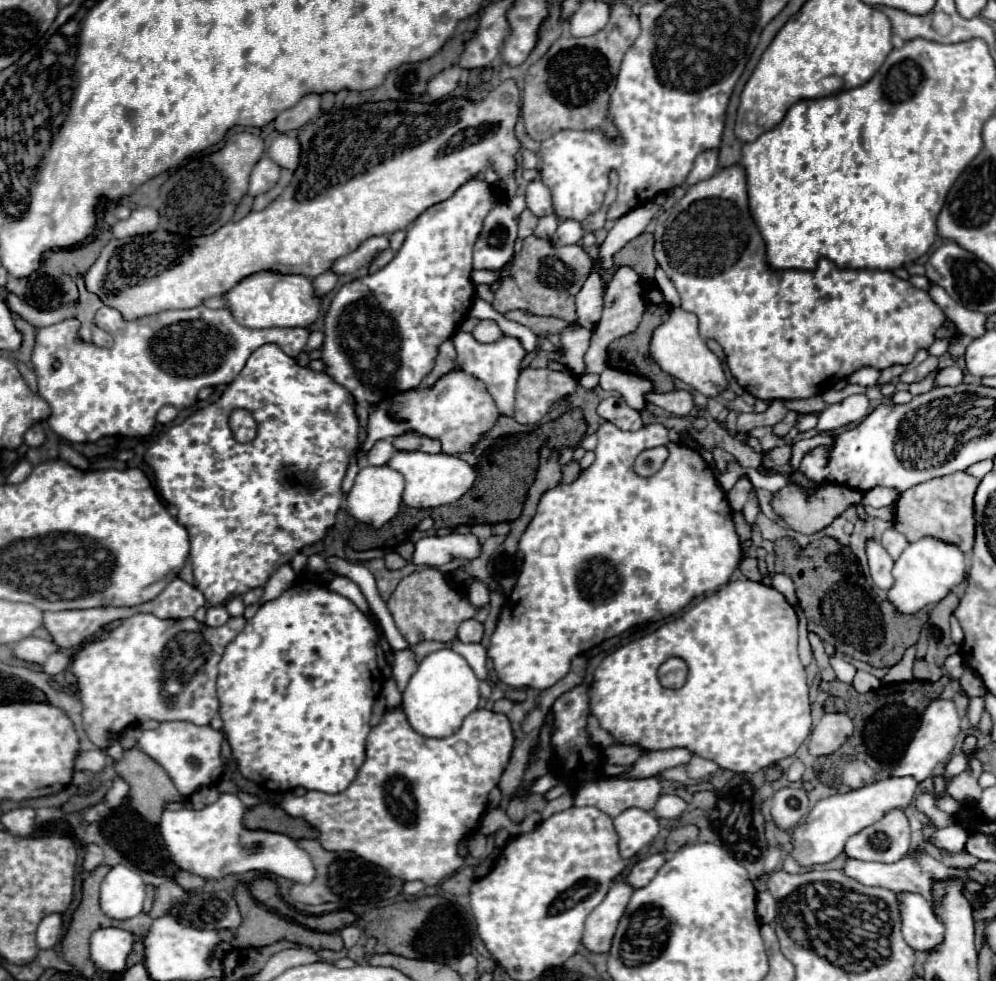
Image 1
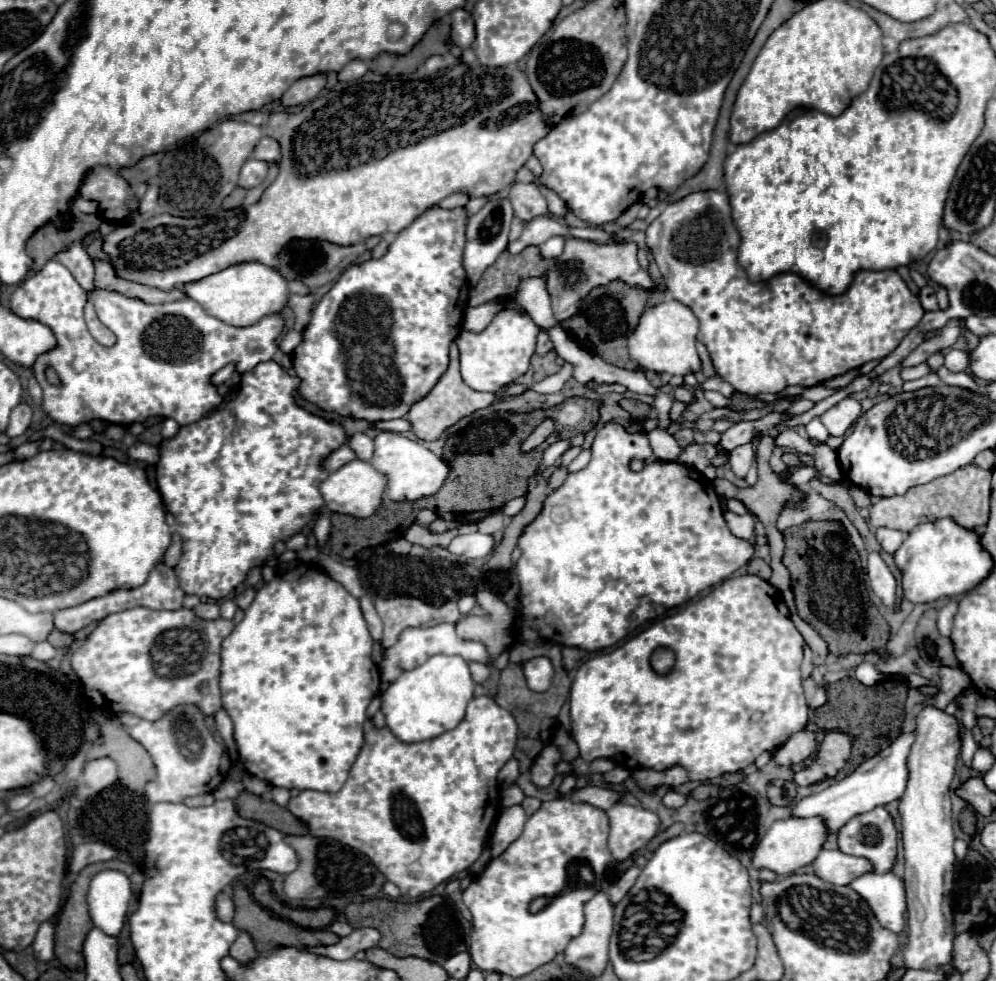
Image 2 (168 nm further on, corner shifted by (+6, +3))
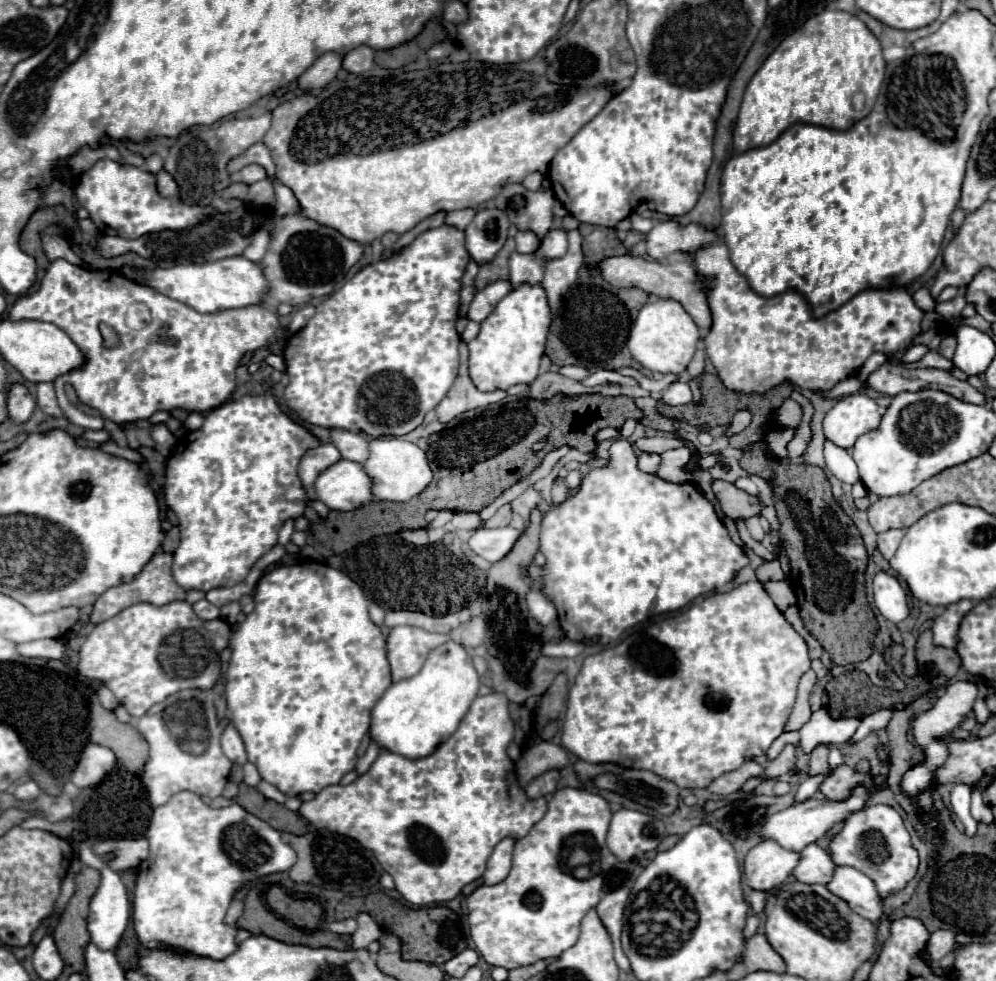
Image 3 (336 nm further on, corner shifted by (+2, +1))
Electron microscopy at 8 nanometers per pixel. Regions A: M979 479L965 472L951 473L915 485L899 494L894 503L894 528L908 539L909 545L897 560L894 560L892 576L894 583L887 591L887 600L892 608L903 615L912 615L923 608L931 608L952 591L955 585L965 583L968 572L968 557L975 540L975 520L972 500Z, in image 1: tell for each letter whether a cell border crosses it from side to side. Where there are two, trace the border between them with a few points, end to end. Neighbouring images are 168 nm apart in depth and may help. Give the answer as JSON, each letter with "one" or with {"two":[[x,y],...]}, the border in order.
{"A":{"two":[[910,542],[923,537],[932,537],[940,541],[953,543],[967,555]]}}

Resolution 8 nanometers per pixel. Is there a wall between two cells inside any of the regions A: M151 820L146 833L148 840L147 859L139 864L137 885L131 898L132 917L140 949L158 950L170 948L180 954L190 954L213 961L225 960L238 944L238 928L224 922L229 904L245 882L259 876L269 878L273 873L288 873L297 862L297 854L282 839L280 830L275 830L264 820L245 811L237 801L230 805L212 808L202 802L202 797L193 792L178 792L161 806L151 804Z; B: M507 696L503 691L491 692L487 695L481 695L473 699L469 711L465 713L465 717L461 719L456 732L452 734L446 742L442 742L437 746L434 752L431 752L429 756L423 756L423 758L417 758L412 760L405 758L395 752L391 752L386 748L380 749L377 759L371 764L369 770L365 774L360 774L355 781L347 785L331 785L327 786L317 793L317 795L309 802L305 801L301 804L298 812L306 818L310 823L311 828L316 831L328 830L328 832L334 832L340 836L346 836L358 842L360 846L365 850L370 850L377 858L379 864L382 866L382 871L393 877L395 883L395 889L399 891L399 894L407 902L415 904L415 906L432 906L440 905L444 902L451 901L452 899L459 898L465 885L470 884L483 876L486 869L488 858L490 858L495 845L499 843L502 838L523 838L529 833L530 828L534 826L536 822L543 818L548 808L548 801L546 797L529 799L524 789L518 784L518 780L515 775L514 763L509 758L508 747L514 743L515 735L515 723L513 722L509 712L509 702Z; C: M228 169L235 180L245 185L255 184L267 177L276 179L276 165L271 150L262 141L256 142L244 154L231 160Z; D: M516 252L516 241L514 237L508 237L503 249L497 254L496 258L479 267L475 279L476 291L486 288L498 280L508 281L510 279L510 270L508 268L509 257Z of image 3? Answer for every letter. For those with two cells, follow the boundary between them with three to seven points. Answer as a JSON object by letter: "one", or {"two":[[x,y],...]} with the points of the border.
{"A":"one","B":"one","C":{"two":[[234,175],[245,164],[256,163],[268,176]]},"D":"one"}

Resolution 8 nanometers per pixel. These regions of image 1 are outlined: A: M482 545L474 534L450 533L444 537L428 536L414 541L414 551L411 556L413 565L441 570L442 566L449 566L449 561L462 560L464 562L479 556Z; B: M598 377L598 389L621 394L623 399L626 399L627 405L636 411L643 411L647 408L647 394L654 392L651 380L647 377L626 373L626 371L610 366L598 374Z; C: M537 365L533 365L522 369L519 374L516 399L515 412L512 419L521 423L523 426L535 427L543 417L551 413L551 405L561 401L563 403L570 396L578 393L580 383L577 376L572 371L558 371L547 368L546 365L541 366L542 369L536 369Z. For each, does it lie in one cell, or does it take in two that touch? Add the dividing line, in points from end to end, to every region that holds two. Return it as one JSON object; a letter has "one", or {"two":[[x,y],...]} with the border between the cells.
{"A":"one","B":"one","C":"one"}

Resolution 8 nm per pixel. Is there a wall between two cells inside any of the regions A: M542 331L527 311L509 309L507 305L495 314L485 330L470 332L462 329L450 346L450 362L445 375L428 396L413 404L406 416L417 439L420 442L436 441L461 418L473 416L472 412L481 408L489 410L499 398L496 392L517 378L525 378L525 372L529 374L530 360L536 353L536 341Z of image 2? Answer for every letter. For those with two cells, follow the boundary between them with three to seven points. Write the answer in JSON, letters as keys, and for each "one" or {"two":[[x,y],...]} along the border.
{"A":{"two":[[454,343],[459,353],[459,371],[462,379],[477,391],[495,393]]}}

